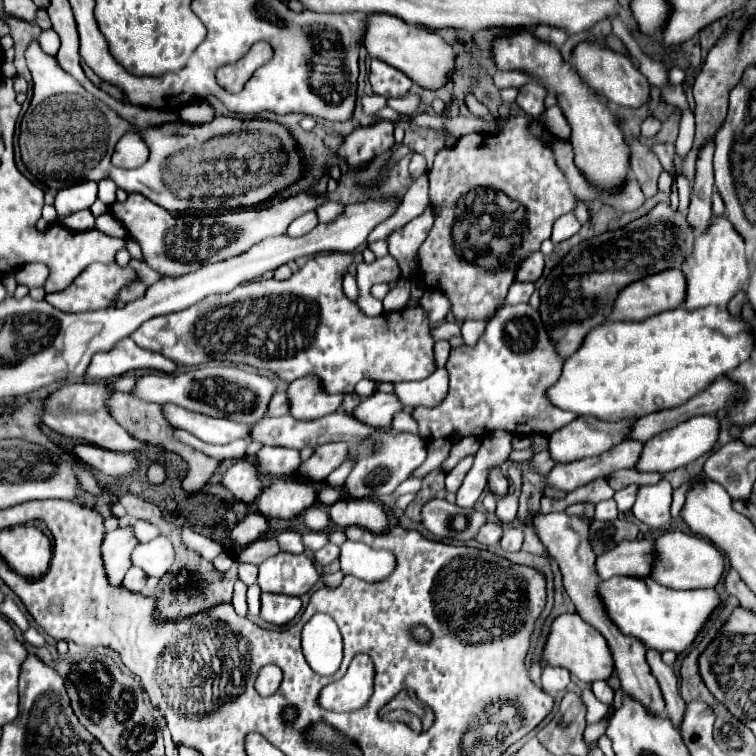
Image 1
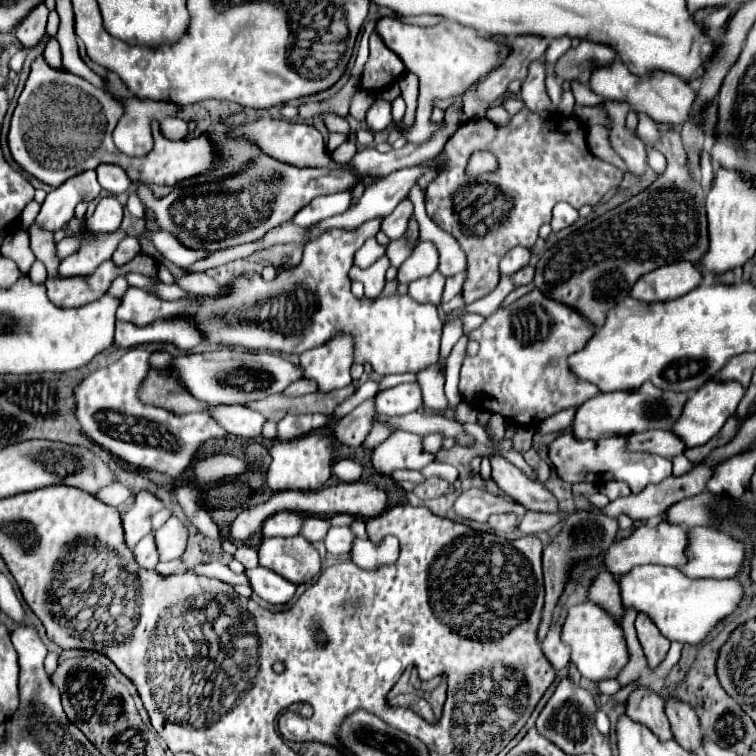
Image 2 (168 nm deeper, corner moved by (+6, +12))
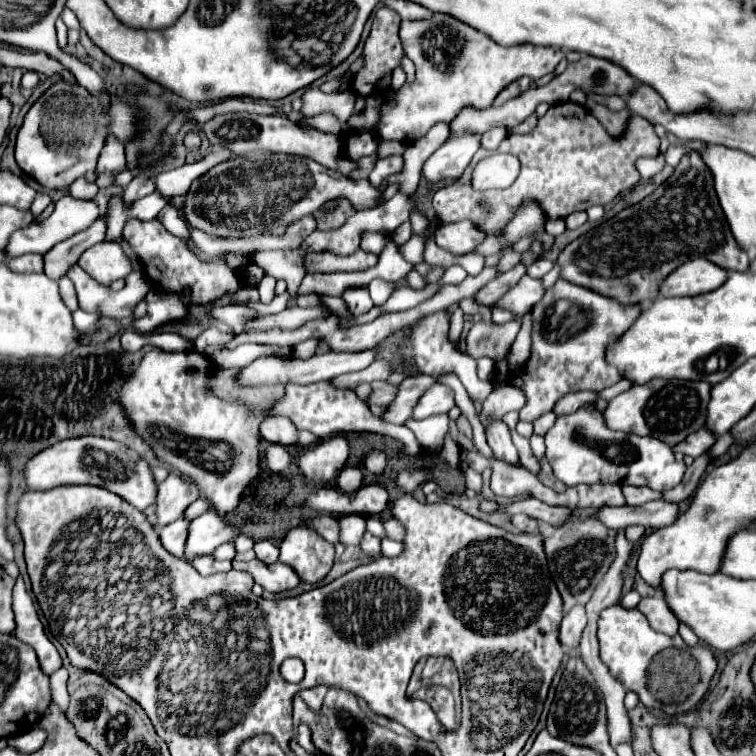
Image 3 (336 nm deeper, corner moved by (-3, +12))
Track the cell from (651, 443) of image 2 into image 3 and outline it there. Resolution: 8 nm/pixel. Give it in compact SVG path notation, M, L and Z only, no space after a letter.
M701 428L699 432L693 432L691 436L687 436L687 440L675 444L675 446L673 446L673 452L681 452L681 454L685 454L685 456L697 458L697 456L701 456L703 452L707 452L713 444L715 444L715 436L713 436L709 430Z

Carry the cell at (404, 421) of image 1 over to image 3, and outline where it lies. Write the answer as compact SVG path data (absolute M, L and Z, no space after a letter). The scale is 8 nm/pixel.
M523 276L515 288L511 288L505 296L501 296L491 308L511 308L515 314L527 314L529 308L543 296L541 280L531 276Z

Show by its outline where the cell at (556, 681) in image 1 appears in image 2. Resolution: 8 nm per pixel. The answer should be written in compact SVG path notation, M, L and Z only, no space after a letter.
M552 624L542 642L542 652L556 670L562 670L570 664L570 646L560 640L560 634L562 634L562 624Z

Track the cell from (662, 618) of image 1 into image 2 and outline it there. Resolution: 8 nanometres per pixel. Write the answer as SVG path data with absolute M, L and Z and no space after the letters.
M636 566L632 572L620 576L620 596L626 608L634 606L638 612L646 612L668 640L702 644L716 624L738 608L744 590L738 580L688 578L678 568Z

